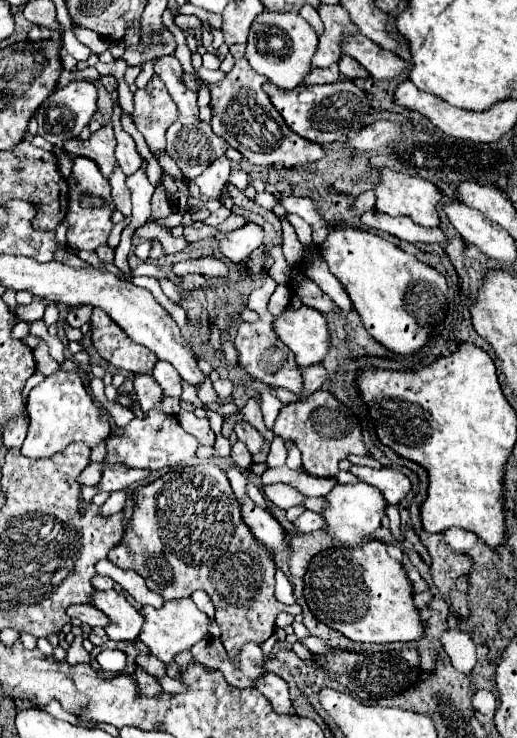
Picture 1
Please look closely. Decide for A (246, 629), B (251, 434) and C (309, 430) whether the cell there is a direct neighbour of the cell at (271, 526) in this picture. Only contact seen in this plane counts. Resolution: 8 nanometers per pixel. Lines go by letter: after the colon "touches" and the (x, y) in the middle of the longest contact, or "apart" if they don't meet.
A: touches (249, 528)
B: apart
C: apart

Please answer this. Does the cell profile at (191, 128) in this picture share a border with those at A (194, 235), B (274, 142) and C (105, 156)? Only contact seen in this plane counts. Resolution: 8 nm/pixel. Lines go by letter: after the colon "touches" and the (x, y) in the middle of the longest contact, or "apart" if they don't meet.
A: apart
B: touches (217, 134)
C: apart

